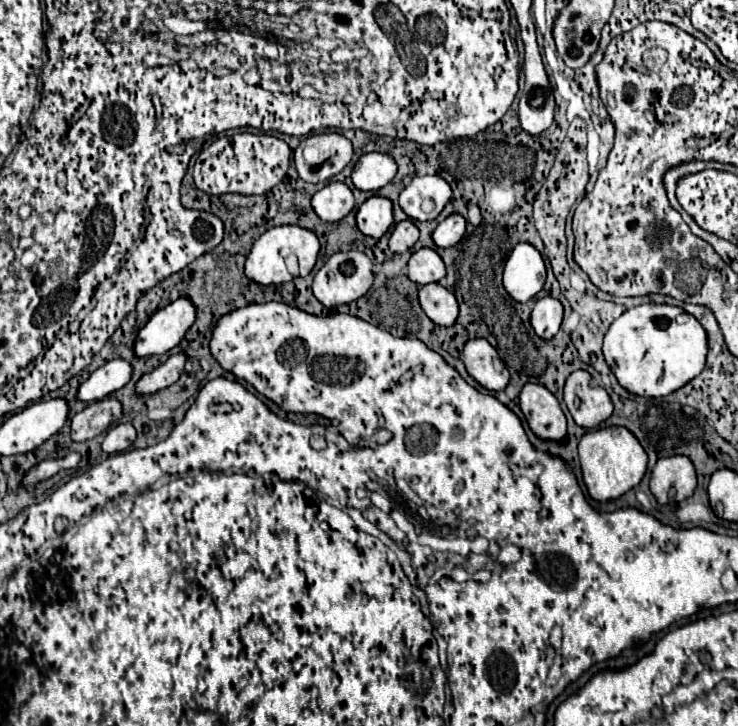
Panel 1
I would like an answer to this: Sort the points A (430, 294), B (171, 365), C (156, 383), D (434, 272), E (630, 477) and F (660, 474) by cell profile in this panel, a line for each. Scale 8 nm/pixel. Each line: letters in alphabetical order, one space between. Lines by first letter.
A
B C
D
E
F

